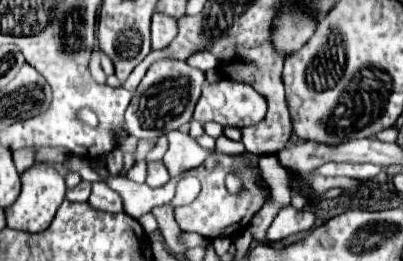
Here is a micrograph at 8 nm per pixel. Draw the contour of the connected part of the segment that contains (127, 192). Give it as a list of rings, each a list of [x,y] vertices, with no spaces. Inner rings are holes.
[[[93,167],[93,169],[103,177],[103,183],[107,183],[113,191],[117,191],[121,195],[125,213],[131,215],[133,219],[139,219],[141,215],[149,213],[157,205],[171,203],[171,199],[175,195],[177,179],[171,179],[167,185],[163,185],[159,189],[151,189],[149,185],[137,185],[137,183],[129,181],[127,177],[109,175],[107,167]]]

